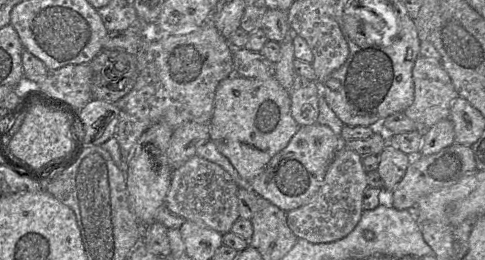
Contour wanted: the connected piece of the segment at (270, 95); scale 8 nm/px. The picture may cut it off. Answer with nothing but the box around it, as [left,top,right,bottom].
[209,74,300,184]

